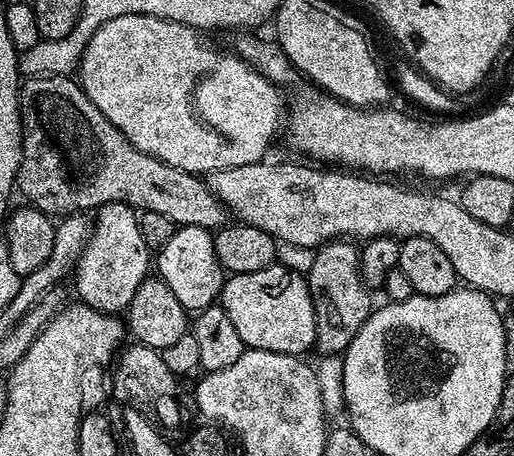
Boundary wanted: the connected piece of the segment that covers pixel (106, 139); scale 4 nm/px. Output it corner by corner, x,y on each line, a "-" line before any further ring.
43,74
39,77
28,77
26,81
19,87
19,115
23,121
23,155
21,156
21,164
19,165
19,176
17,179
18,193
23,193
30,205
37,207
48,216
66,216
69,214
78,214
80,212
91,212
96,208
109,204
110,202
125,202
128,206
134,206
136,211
142,212
161,212
161,216
169,216
176,227
180,226
196,226
197,228
205,228
209,231
216,231
229,222
229,211
226,206
221,204
221,200
214,192
207,187
206,181
198,174
190,174
181,168
173,168
169,164
165,164
159,158
149,156
145,152
141,152
131,141
126,138
113,123
104,116
97,108
97,104
93,104
93,100
89,100
89,96
83,91
82,85
78,81
74,82
74,77
65,75

